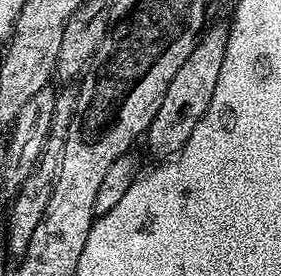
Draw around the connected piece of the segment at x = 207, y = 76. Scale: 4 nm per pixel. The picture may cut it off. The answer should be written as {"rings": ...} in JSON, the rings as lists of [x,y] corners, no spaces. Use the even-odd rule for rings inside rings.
{"rings":[[[210,22],[202,31],[195,49],[191,49],[191,54],[187,61],[183,61],[179,73],[175,73],[171,85],[167,85],[167,93],[159,105],[159,113],[155,113],[143,136],[143,143],[149,146],[151,154],[172,157],[181,152],[183,145],[187,145],[187,137],[191,137],[195,125],[203,121],[203,113],[207,113],[207,105],[211,105],[211,97],[215,97],[215,85],[219,85],[219,72],[223,70],[228,40],[229,29],[224,22]]]}

